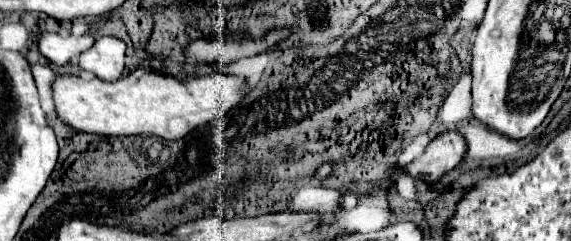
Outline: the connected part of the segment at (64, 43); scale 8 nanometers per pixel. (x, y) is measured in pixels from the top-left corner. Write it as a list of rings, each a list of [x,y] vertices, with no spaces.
[[[43,34],[39,42],[39,50],[55,64],[75,62],[81,52],[91,48],[95,42],[93,34],[85,36],[59,36],[59,34]]]

